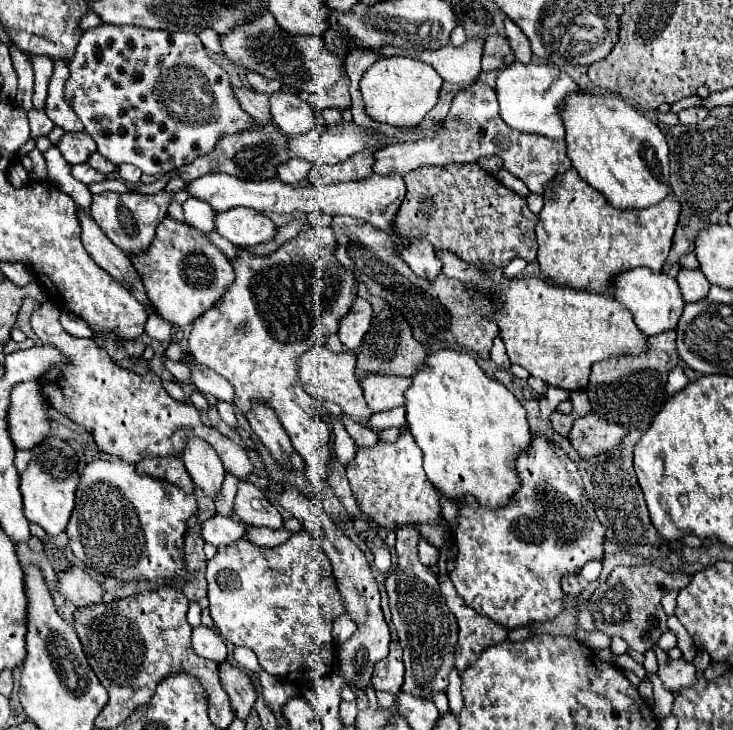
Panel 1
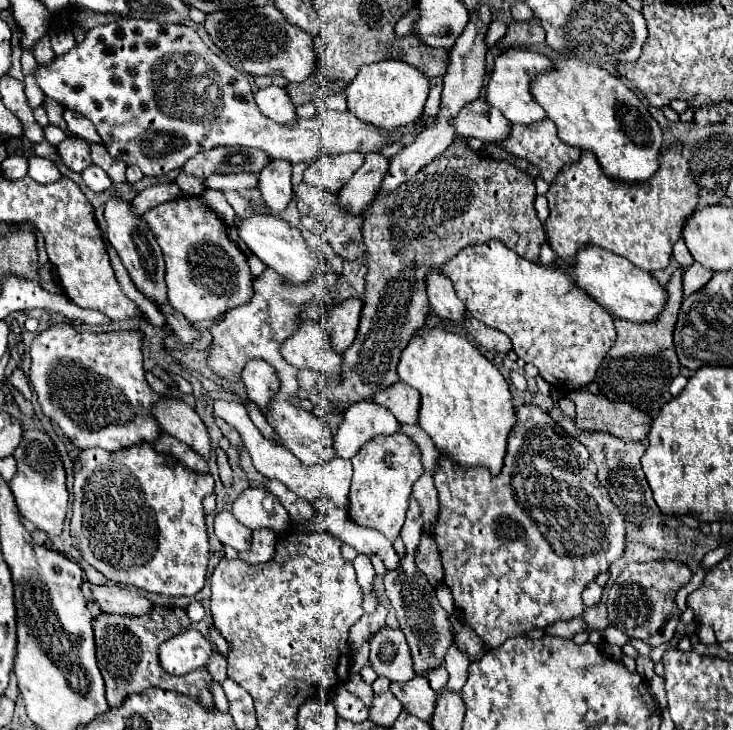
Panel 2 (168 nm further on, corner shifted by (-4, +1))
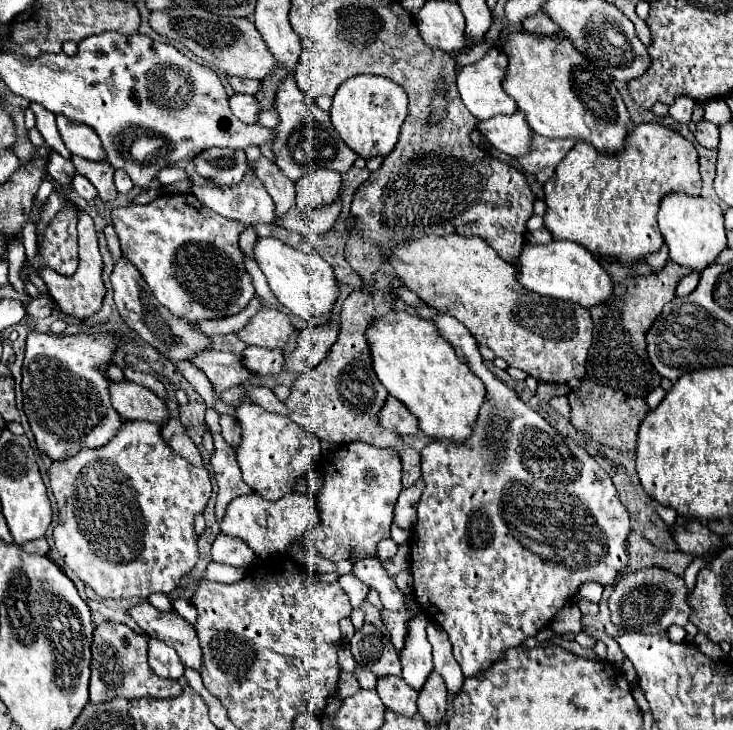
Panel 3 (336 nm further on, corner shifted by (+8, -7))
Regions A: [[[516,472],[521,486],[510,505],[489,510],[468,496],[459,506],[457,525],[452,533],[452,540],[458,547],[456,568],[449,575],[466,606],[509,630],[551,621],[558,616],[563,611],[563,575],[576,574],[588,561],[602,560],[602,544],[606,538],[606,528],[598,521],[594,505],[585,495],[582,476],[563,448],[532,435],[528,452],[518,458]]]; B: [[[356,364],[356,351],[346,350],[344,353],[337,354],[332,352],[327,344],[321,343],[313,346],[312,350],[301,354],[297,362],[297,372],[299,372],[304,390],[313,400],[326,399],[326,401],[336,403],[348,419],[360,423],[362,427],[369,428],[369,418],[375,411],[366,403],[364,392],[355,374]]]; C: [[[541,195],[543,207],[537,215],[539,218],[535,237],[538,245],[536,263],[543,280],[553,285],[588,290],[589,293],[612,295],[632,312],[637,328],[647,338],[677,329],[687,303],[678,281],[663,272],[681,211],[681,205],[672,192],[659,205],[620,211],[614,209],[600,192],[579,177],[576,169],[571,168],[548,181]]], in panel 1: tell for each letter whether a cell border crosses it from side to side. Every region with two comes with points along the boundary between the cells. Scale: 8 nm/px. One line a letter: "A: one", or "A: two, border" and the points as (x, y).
A: one
B: one
C: two, border (662, 272), (651, 270), (645, 266), (635, 266), (625, 270), (614, 279), (612, 294)

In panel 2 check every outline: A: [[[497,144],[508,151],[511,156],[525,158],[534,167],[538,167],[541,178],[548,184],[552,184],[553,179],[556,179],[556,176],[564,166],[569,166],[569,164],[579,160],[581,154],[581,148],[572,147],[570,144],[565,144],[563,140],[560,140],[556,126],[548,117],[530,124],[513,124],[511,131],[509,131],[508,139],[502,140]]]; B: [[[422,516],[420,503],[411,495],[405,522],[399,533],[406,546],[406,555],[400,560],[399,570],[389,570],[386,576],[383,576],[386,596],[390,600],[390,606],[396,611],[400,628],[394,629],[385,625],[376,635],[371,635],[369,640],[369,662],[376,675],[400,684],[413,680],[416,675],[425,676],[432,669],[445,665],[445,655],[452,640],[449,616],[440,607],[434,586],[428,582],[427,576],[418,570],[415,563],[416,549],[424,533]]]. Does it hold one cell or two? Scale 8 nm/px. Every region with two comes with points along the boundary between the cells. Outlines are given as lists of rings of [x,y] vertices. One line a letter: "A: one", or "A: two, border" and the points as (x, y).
A: one
B: two, border (400, 628), (410, 650), (413, 670), (417, 674)

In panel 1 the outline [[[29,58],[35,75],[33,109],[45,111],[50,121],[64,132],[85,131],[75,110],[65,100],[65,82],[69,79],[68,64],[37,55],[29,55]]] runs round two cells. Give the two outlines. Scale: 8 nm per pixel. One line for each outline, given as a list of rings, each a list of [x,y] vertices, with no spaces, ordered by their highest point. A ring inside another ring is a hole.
[[[29,55],[29,58],[32,61],[35,75],[34,93],[32,97],[32,103],[34,103],[33,109],[45,111],[48,88],[50,86],[50,80],[53,77],[53,61],[48,59],[48,57],[37,55]]]
[[[53,61],[53,77],[48,88],[48,98],[45,101],[45,113],[55,126],[64,132],[77,133],[85,131],[84,124],[76,116],[75,110],[65,100],[65,82],[69,79],[68,64],[64,61]]]

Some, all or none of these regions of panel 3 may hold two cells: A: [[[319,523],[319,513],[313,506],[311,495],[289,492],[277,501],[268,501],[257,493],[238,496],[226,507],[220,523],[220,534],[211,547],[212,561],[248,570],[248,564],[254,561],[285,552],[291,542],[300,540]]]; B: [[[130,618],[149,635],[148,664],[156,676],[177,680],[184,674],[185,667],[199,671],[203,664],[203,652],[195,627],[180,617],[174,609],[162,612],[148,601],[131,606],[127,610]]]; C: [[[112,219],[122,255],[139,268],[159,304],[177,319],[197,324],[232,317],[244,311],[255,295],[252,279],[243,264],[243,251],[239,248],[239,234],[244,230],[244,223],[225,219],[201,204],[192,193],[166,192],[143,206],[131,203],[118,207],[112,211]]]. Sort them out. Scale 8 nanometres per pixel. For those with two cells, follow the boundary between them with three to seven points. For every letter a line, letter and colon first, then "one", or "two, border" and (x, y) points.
A: two, border (220, 531), (234, 537), (239, 537), (258, 559)
B: two, border (149, 637), (155, 636), (167, 643), (176, 652), (179, 660), (185, 666)
C: one

